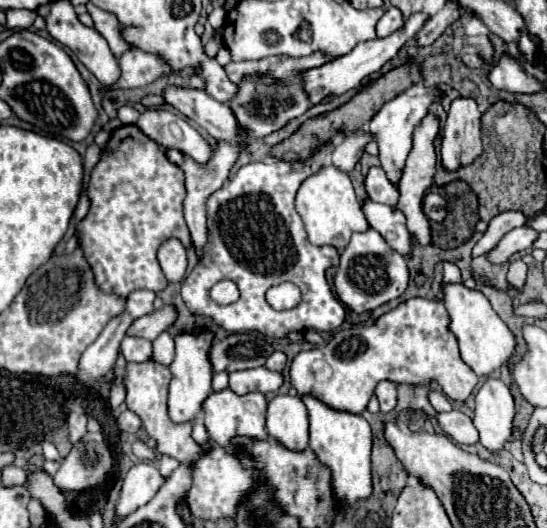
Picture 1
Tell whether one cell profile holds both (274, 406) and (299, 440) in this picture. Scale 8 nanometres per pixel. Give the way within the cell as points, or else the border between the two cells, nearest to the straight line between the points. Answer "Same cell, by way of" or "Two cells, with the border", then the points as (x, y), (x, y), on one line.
Same cell, by way of (292, 409)

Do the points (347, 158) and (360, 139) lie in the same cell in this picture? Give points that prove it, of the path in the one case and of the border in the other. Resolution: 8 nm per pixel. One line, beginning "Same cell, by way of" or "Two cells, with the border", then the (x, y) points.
Same cell, by way of (351, 149)

